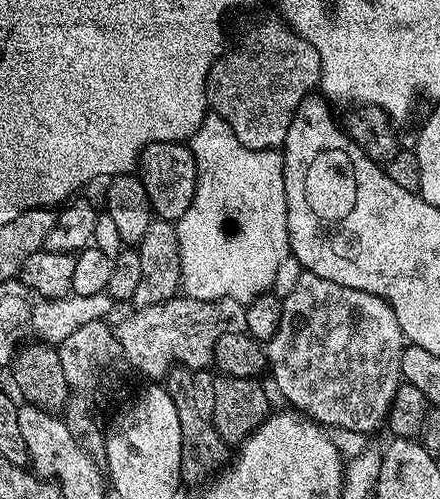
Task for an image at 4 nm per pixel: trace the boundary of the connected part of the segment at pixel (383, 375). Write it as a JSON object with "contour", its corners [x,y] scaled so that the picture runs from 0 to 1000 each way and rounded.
{"contour":[[[698,545],[677,561],[668,585],[641,603],[645,615],[632,665],[605,689],[616,772],[636,780],[657,816],[739,858],[793,862],[830,874],[861,854],[866,860],[891,816],[891,798],[914,770],[909,709],[923,691],[891,611],[848,589],[814,585]]]}

